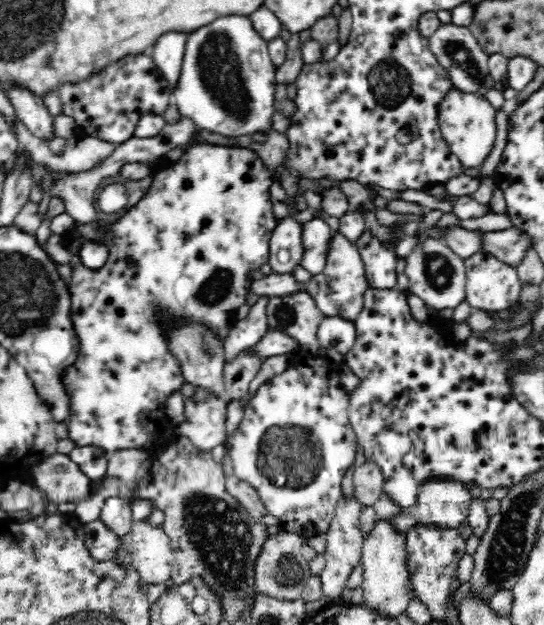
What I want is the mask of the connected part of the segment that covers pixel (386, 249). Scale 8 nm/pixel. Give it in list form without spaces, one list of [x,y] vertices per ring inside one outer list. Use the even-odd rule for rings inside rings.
[[[397,223],[390,228],[398,238],[393,243],[381,242],[368,229],[356,241],[365,268],[365,279],[368,285],[375,289],[393,289],[397,285],[398,274],[395,269],[399,257],[396,255],[395,248],[397,243],[402,242],[403,231]]]

